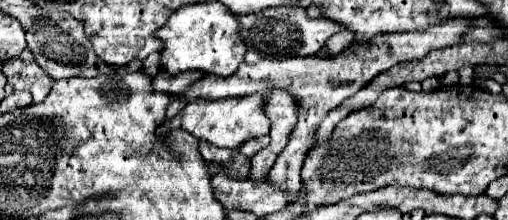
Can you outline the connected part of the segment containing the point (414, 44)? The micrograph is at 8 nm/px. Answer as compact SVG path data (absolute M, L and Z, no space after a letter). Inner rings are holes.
M444 20L444 24L434 24L432 28L426 28L424 32L394 32L392 36L376 36L368 48L344 48L340 54L324 54L324 56L308 56L308 58L288 58L288 60L262 60L258 64L246 64L242 62L240 68L232 76L206 76L204 80L196 82L192 88L188 88L184 94L192 102L196 98L216 100L216 98L232 98L232 96L246 96L260 92L264 88L284 88L292 92L292 96L300 102L300 120L294 128L288 146L284 152L276 158L276 164L272 166L268 180L286 188L290 194L290 202L294 202L302 180L300 180L300 168L306 158L306 152L312 146L312 136L320 124L320 120L336 108L342 100L354 96L362 86L366 86L374 76L380 72L386 72L398 62L404 60L416 60L426 56L434 48L446 48L462 42L462 36L474 26L472 20Z

